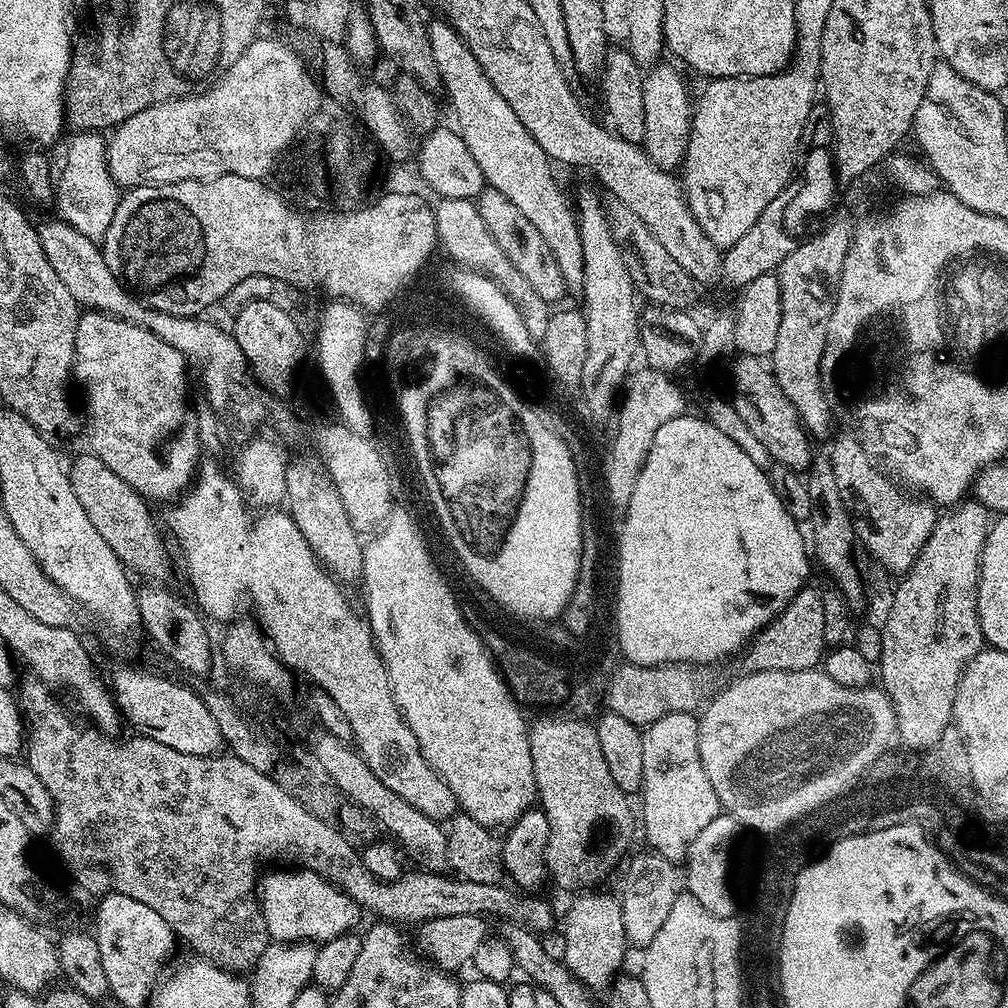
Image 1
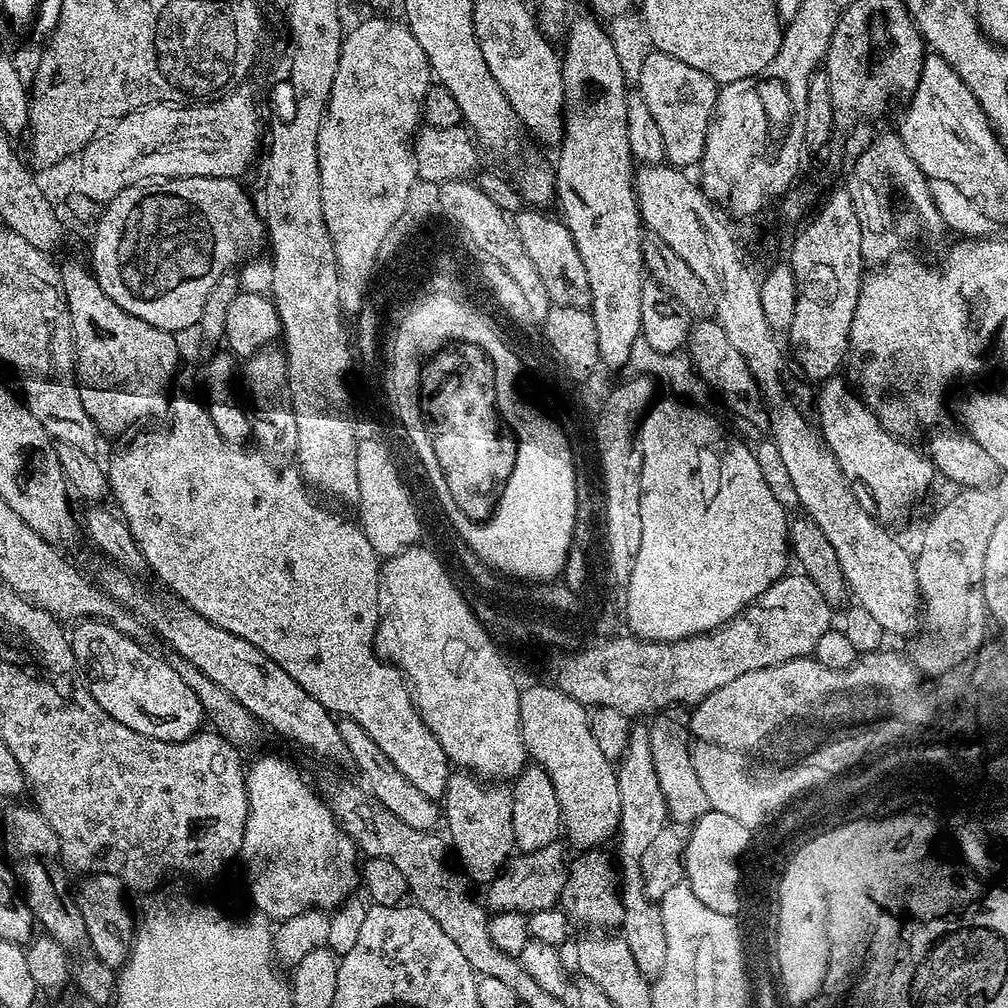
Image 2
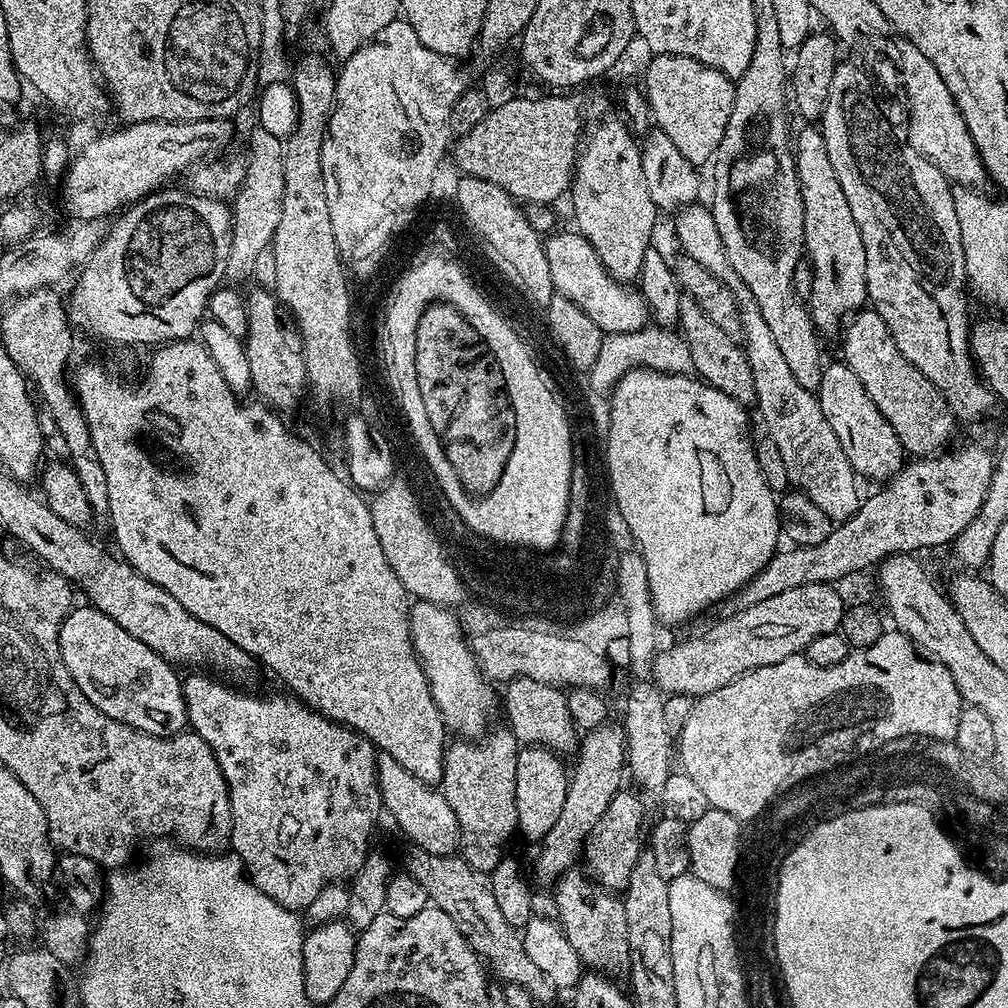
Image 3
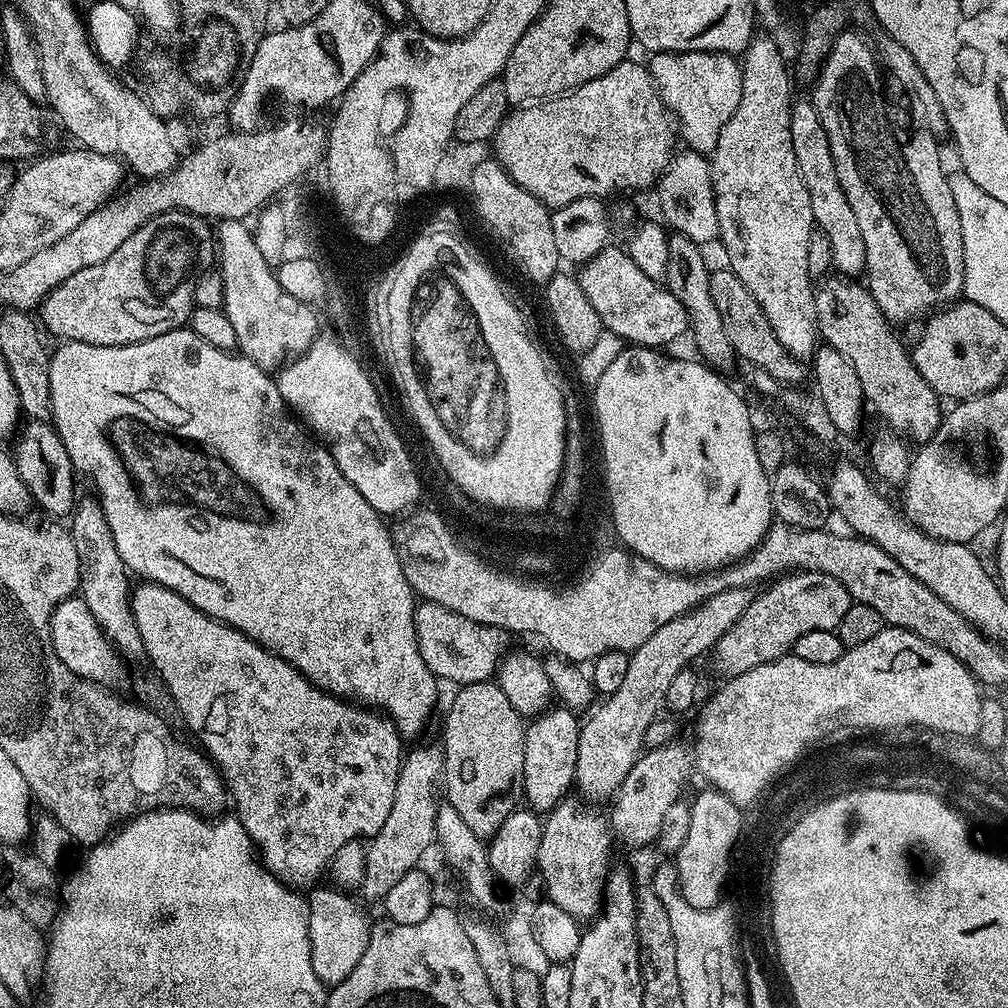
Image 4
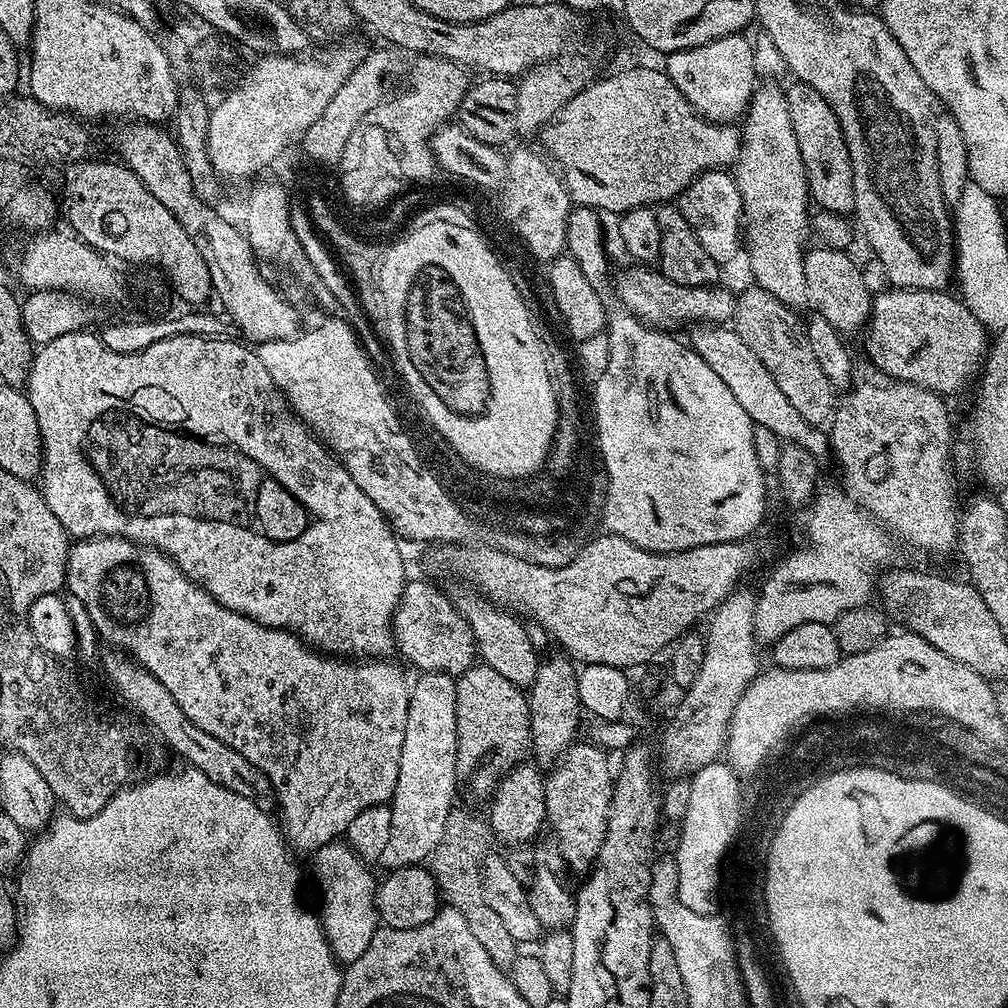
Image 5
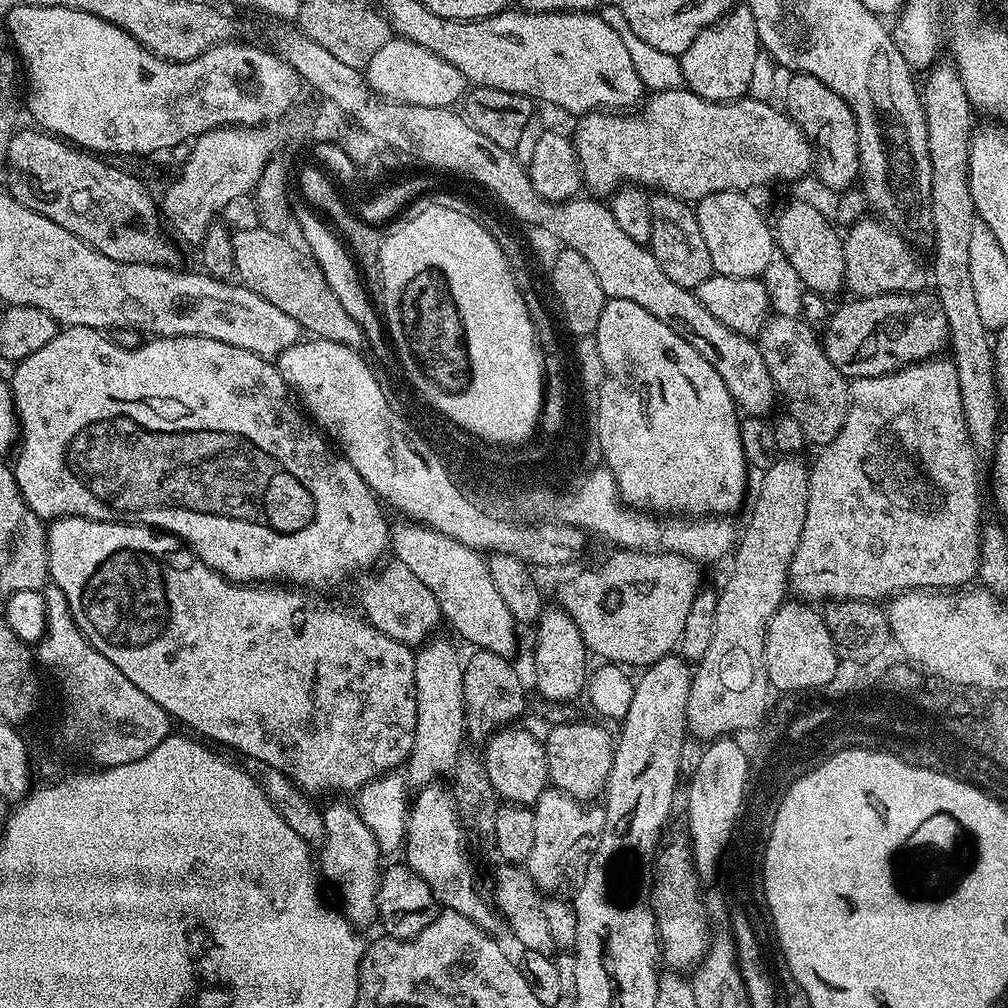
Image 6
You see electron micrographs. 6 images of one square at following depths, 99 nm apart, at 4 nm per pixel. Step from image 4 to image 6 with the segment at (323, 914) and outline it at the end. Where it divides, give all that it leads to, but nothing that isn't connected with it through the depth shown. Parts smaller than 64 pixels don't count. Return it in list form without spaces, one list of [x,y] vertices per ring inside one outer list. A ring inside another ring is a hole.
[[[336,798],[329,808],[323,809],[326,834],[318,852],[318,868],[323,879],[328,880],[340,891],[339,907],[344,917],[357,930],[365,930],[378,920],[378,886],[382,853],[378,850],[378,842],[374,842],[374,834],[370,834],[370,826],[362,822],[356,812],[355,803],[344,798]]]

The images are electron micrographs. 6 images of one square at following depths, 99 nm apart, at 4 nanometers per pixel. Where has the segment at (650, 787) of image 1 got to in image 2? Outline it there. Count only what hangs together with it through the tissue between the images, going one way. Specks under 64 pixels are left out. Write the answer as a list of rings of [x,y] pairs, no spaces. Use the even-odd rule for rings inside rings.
[[[660,714],[648,728],[650,750],[653,752],[654,768],[657,770],[658,784],[665,796],[665,804],[668,807],[669,817],[677,825],[691,825],[706,811],[709,811],[708,799],[702,791],[702,782],[698,782],[698,774],[694,774],[694,762],[692,761],[692,749],[690,747],[690,728],[680,716],[668,716],[672,714]]]

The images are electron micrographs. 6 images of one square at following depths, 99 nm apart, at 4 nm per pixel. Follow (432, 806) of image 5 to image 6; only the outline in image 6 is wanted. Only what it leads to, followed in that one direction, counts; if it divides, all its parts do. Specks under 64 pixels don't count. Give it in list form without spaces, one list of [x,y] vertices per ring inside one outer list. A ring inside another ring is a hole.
[[[429,639],[419,645],[414,666],[414,686],[418,702],[418,722],[414,730],[414,746],[406,761],[406,779],[409,785],[423,786],[431,784],[443,772],[451,773],[459,757],[459,752],[466,744],[466,729],[464,727],[464,666],[462,656],[456,653],[456,648],[448,640]]]

